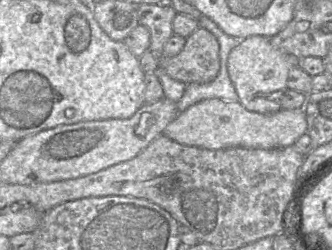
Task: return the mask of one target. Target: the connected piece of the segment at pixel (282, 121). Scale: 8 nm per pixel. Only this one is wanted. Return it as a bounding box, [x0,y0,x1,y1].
[164,98,307,150]

